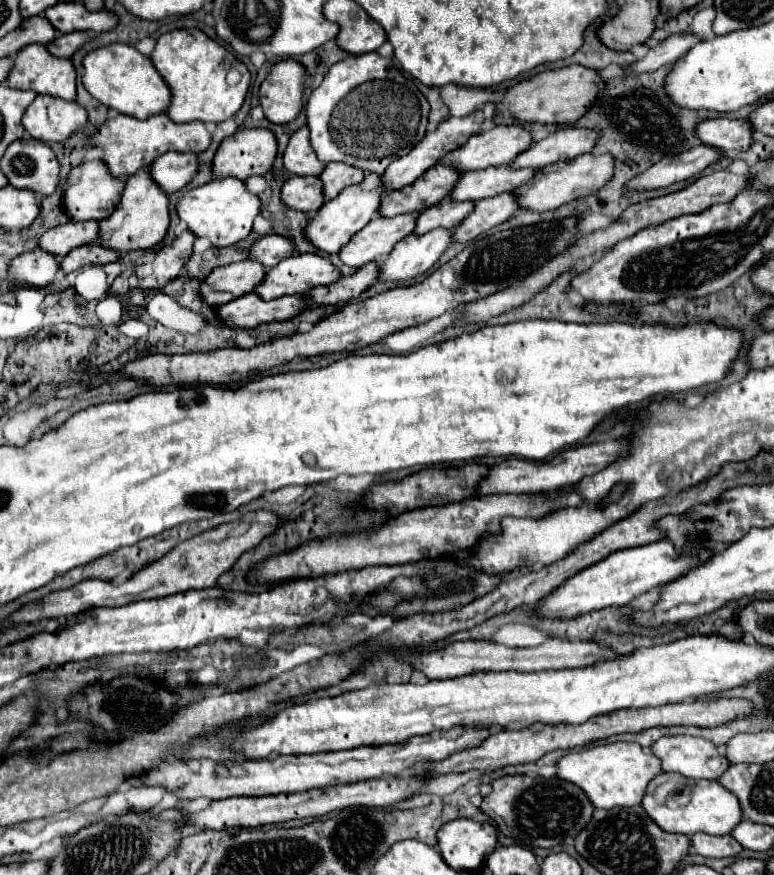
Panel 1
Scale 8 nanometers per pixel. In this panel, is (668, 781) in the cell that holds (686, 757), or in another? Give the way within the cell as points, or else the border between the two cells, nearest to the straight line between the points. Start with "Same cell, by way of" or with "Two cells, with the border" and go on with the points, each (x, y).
Two cells, with the border (663, 772), (676, 772), (682, 774), (683, 776), (687, 776), (687, 778), (694, 778), (695, 780), (707, 779), (718, 781)

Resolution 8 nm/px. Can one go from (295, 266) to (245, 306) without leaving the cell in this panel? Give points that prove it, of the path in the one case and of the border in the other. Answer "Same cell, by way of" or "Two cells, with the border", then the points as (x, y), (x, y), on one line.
Two cells, with the border (255, 291), (259, 296), (262, 296), (265, 300), (268, 301), (276, 300), (277, 298), (282, 298), (283, 296), (288, 295), (306, 295)

